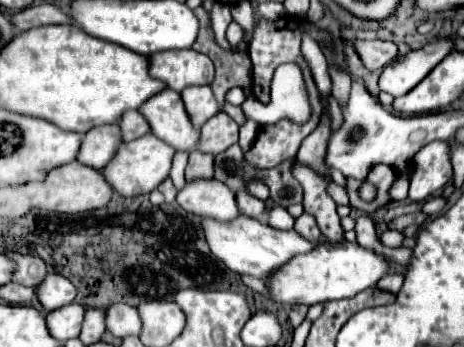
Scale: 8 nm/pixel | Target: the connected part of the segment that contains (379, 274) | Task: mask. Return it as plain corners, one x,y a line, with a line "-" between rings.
337,242
337,244
319,244
319,248
313,248
307,254
295,256
295,260
289,260
271,280
265,282
271,300
279,304
319,304
327,300
341,300
351,298
357,292
363,292
365,288
371,288
387,274
387,260
361,248
357,242

